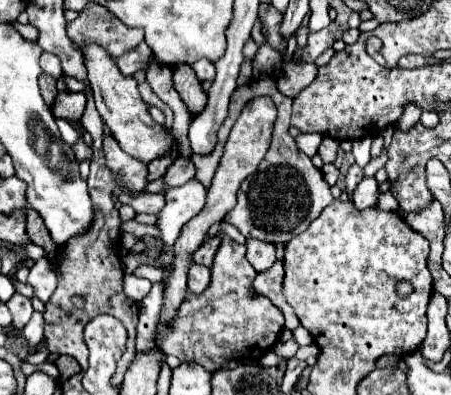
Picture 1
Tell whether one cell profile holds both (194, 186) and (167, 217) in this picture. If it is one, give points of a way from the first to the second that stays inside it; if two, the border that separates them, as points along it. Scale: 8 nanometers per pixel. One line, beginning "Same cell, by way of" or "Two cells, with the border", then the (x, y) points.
Same cell, by way of (184, 202)

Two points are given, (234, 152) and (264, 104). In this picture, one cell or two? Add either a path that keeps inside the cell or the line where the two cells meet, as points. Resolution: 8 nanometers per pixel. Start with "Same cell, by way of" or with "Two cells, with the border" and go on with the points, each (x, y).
Same cell, by way of (255, 128)

